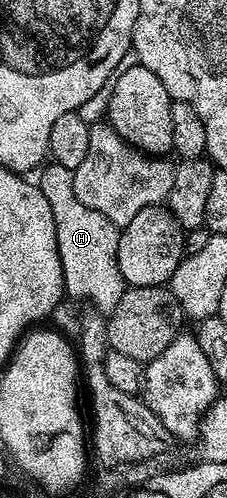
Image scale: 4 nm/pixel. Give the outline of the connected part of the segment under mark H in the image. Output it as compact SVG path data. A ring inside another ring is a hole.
M50 162L40 173L37 186L43 191L55 220L56 245L63 267L65 292L70 298L91 303L96 312L108 315L127 288L118 265L120 230L105 215L79 203L74 195L72 169Z

